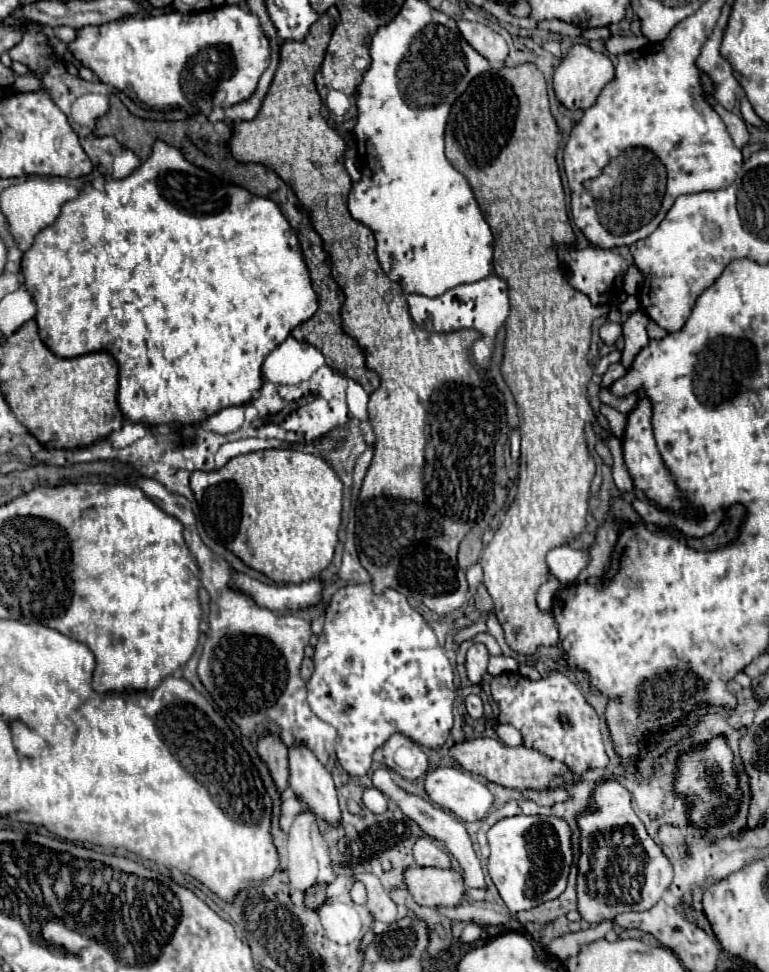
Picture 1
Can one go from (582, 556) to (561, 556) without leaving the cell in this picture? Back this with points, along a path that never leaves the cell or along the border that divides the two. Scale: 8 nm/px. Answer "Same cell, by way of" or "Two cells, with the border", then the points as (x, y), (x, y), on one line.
Same cell, by way of (571, 555)

